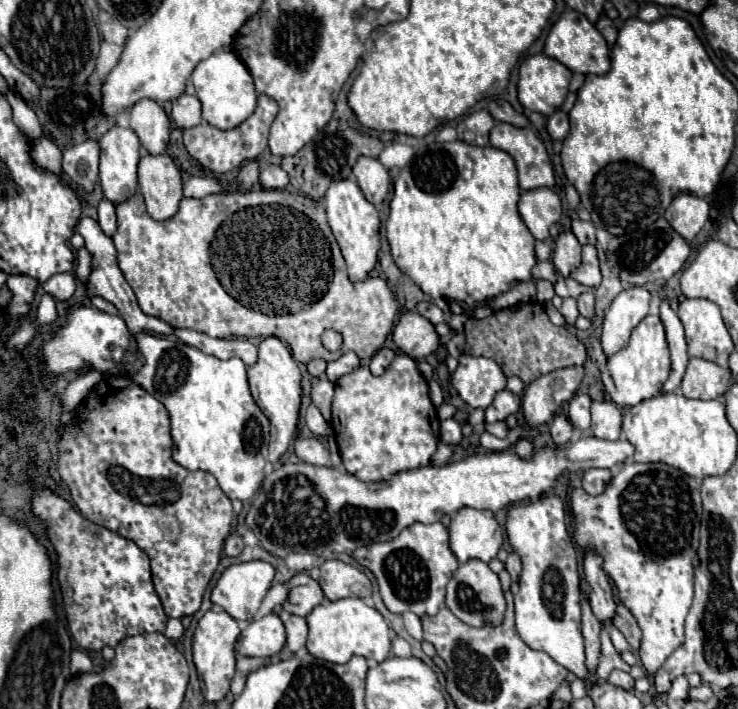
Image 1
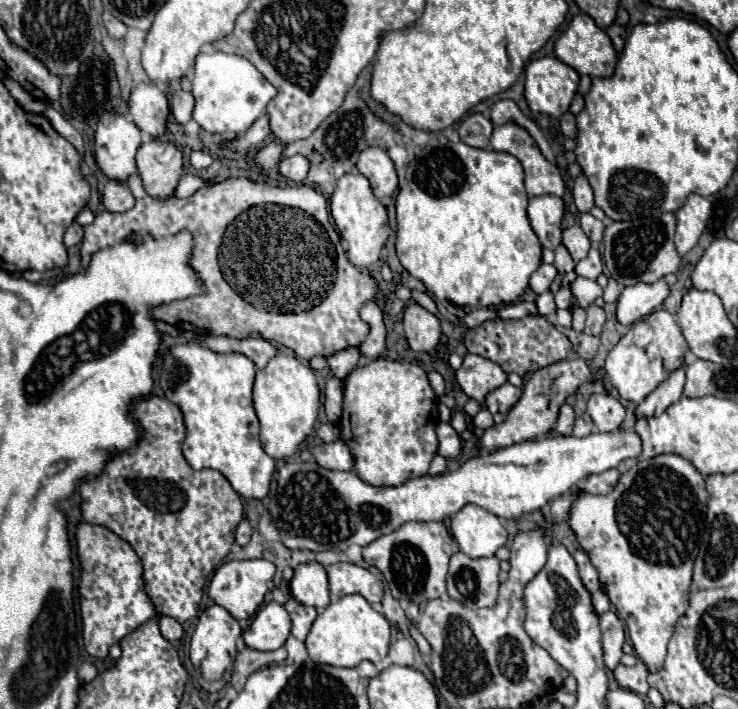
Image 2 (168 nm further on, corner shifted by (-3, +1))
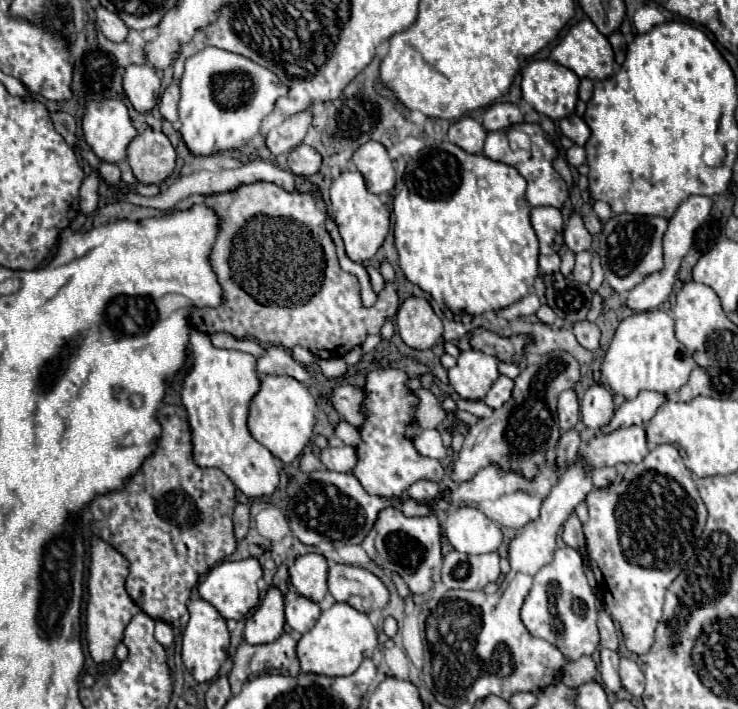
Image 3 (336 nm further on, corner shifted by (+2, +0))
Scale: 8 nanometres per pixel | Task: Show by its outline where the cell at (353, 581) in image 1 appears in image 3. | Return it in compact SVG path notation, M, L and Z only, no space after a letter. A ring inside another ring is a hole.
M347 564L329 568L329 592L337 602L347 602L365 614L377 608L381 610L389 600L389 590L375 574Z

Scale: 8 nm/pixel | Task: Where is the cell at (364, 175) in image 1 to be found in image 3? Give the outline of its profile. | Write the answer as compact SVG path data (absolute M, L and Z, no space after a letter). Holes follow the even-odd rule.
M367 142L353 154L355 168L363 174L367 190L371 194L391 192L395 186L393 162L387 156L387 150L379 142Z

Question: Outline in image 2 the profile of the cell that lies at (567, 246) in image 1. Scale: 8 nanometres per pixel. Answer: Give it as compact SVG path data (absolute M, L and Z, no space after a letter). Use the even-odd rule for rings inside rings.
M578 223L564 229L564 241L562 243L570 251L574 261L584 259L588 255L588 251L590 251L590 239L588 239L588 235L582 231L582 227Z

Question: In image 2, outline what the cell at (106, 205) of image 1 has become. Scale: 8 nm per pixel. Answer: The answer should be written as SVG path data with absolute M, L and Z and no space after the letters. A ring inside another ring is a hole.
M110 179L106 183L106 189L104 189L104 199L102 199L104 207L108 211L114 211L114 213L124 213L128 209L134 207L134 195L130 191L130 187L122 181L114 181Z

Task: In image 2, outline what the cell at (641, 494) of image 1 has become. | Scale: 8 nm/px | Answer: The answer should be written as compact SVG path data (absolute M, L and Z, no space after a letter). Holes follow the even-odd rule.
M676 453L658 455L638 461L636 467L626 471L612 493L590 495L584 493L570 511L570 527L576 533L580 547L590 555L592 565L600 573L600 583L610 597L620 619L628 625L630 641L638 657L650 671L662 669L666 659L666 645L672 637L674 625L688 607L692 565L698 555L702 527L706 517L706 479L692 467L692 463Z

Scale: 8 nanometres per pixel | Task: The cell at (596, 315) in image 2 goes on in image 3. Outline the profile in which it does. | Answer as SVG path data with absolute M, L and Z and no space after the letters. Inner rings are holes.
M583 320L583 322L577 322L573 326L573 330L575 330L575 336L577 336L581 346L585 346L587 350L599 348L599 328L597 328L597 324Z

